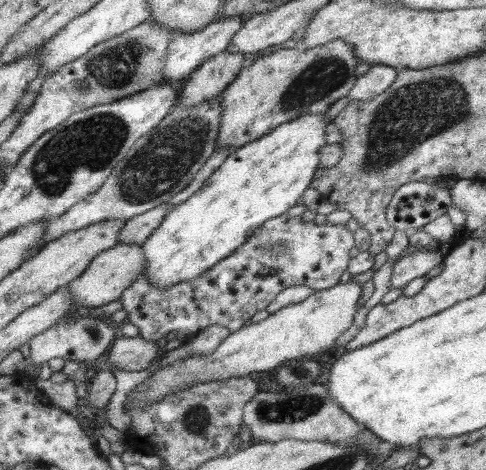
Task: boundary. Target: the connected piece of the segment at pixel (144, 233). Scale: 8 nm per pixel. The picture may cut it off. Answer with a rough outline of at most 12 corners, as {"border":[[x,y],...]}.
{"border":[[165,203],[125,221],[118,244],[141,246],[172,207]]}

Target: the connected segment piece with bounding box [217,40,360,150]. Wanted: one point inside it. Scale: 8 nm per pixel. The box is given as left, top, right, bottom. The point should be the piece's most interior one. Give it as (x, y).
(291, 82)

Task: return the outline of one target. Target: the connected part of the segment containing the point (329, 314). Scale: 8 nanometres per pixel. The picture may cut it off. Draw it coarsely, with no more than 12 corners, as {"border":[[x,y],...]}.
{"border":[[362,285],[315,291],[244,325],[208,356],[157,370],[135,406],[195,382],[276,370],[330,350]]}

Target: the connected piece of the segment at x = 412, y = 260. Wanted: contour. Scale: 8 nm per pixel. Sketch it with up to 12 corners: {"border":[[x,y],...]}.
{"border":[[438,249],[398,259],[389,290],[403,289],[440,266]]}

